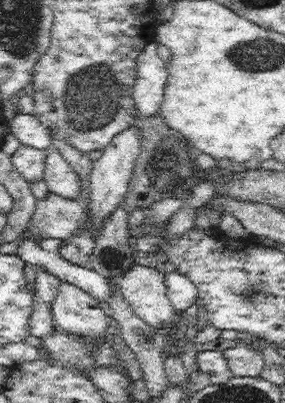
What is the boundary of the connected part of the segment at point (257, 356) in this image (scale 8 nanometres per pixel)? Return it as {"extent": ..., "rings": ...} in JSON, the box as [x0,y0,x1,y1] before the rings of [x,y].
{"extent":[224,345,264,377],"rings":[[[236,345],[235,347],[224,350],[231,372],[238,377],[260,377],[264,367],[264,359],[261,350],[256,348],[248,348],[244,345]]]}

